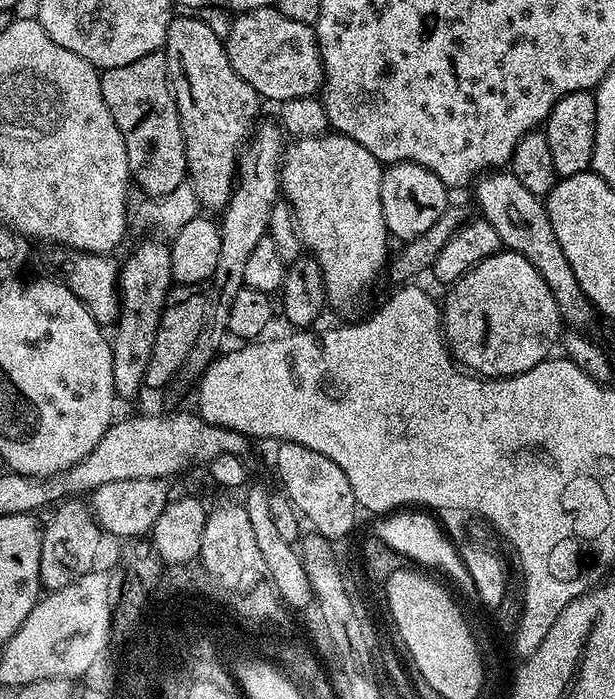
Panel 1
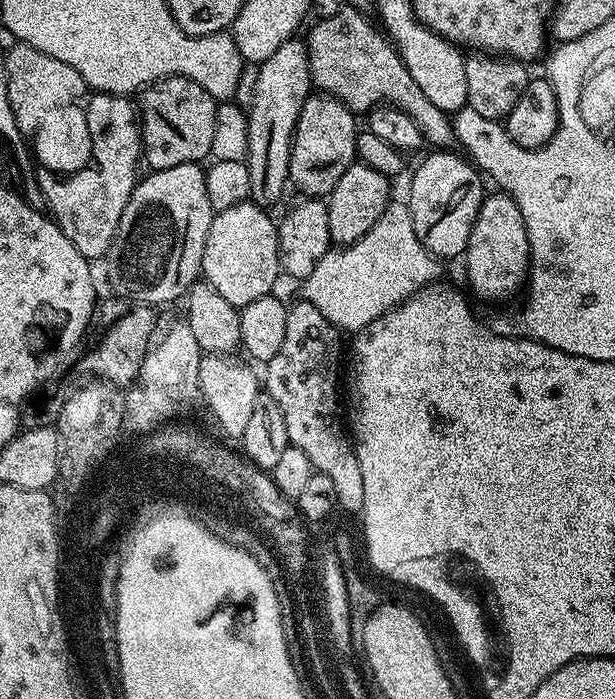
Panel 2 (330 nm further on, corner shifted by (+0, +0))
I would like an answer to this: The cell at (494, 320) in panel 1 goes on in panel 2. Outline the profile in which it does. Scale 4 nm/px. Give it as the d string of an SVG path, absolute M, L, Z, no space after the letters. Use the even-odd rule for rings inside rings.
M503 190L489 191L478 210L478 218L474 218L474 230L470 230L470 242L462 257L464 268L468 271L468 284L472 287L473 297L481 296L484 300L508 300L516 291L525 287L528 279L530 263L530 246L526 234L526 222L522 222L522 210L518 210L518 202Z

